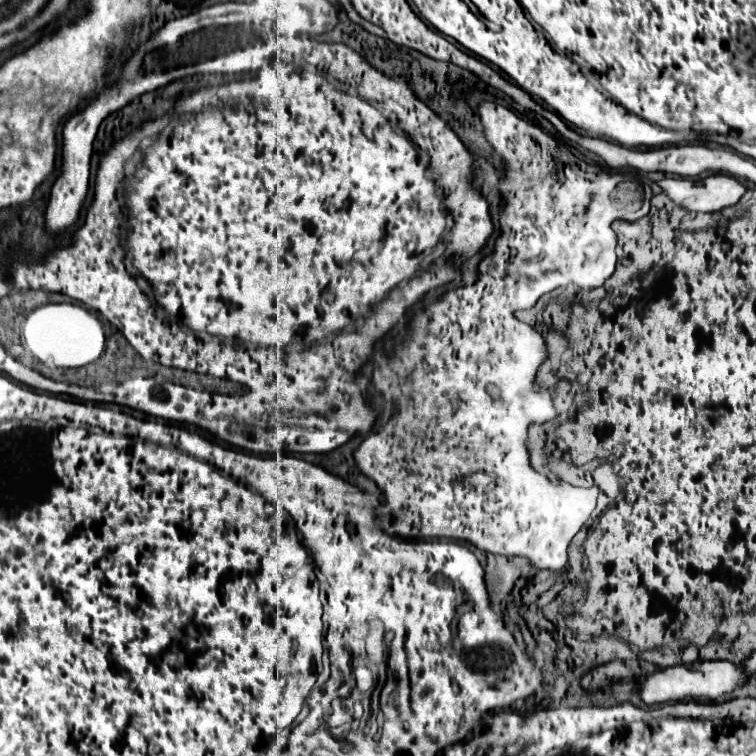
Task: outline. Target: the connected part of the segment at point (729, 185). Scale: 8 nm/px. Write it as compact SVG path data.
M710 175L706 179L666 177L658 181L658 185L678 207L704 213L714 213L738 203L746 191L746 187L730 175Z

